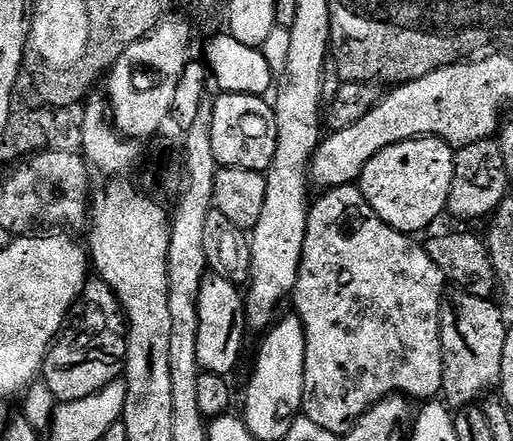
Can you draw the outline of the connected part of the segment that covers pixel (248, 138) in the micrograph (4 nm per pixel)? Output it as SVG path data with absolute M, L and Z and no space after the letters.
M221 92L216 96L218 98L212 99L211 149L215 152L218 167L268 171L271 160L275 160L277 143L277 125L272 105L259 94Z

